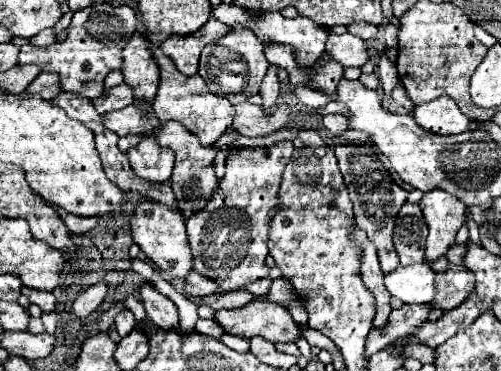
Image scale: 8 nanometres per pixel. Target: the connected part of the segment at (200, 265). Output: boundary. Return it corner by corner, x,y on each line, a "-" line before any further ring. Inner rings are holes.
283,140
269,148
233,148
225,162
225,176
205,208
187,220
187,236
193,252
195,270
219,282
223,292
239,290
247,282
265,278
269,220
277,212
277,188
281,172
293,154
293,142

